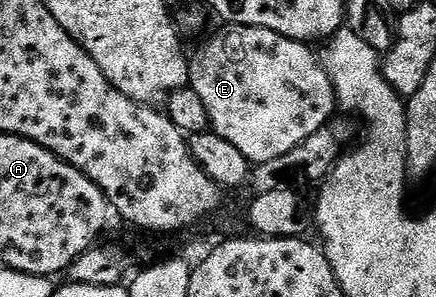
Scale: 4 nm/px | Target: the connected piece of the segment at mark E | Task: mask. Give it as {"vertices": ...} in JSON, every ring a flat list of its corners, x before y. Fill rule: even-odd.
{"vertices":[[230,24,221,26,197,53,192,53,188,87,199,94,206,107,209,128,217,132,219,138,231,142,239,154,248,158,250,165,271,162,271,158,283,158,283,154,295,150,299,142,307,142,315,130,334,119,338,105,333,83,321,64,320,55,309,48,312,47,306,41,275,34,275,30]]}

